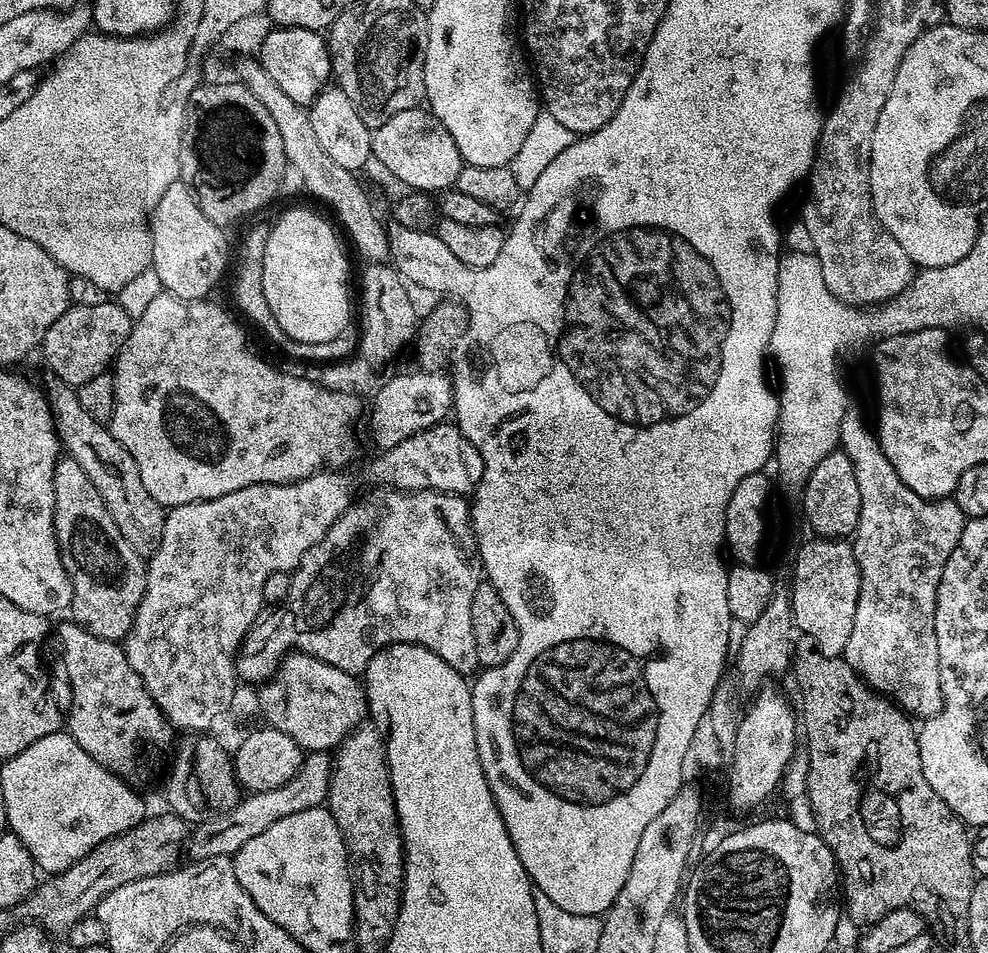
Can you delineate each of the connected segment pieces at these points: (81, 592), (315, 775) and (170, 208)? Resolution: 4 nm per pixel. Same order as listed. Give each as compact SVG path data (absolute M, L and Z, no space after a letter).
M71 458L56 462L54 478L54 530L67 583L72 585L71 619L90 634L117 642L132 628L146 590L145 561L114 526L102 494L86 478L86 470Z
M309 752L305 755L298 774L294 774L290 782L282 782L282 786L274 786L274 790L245 795L229 812L213 815L205 824L197 823L190 836L191 859L197 861L209 860L215 856L235 857L236 852L242 850L246 842L250 842L250 838L258 838L258 834L262 834L262 830L269 826L274 826L274 822L302 810L321 807L328 799L333 763L333 757L328 752Z
M177 178L170 186L166 186L166 194L158 202L150 217L152 230L152 267L161 279L163 291L179 300L202 300L208 291L219 282L228 268L228 240L224 237L225 229L219 224L210 222L206 214L202 214L202 206L196 200L192 189Z

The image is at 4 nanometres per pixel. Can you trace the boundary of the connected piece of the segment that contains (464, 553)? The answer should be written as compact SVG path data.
M376 486L373 489L372 496L366 497L365 500L357 499L340 515L334 522L334 526L326 530L326 538L322 538L322 542L310 546L302 562L291 573L292 585L284 596L284 604L278 605L273 612L265 611L253 624L240 646L240 655L236 657L236 675L241 681L249 680L253 686L263 684L275 674L276 668L289 652L304 652L307 656L318 658L338 670L359 677L366 670L366 666L370 666L370 658L374 658L374 654L378 654L389 644L422 646L438 654L442 662L458 670L465 678L471 677L480 668L477 647L474 644L474 626L471 625L470 606L473 605L474 592L482 581L482 565L480 551L476 548L476 536L472 532L472 510L469 501L463 496L455 496L453 492L401 492L399 488L387 486Z

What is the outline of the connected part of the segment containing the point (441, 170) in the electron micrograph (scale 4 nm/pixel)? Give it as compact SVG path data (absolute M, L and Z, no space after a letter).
M424 106L402 110L402 114L394 114L394 118L382 122L382 126L372 133L372 154L375 163L380 163L394 179L401 180L405 189L429 194L440 194L451 189L465 165L458 154L458 145L454 143L454 138L450 138L450 130L446 130L446 126L442 126L442 122L438 122L438 118Z

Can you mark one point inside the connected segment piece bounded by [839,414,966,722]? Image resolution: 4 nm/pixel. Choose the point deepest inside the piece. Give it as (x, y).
(901, 544)

